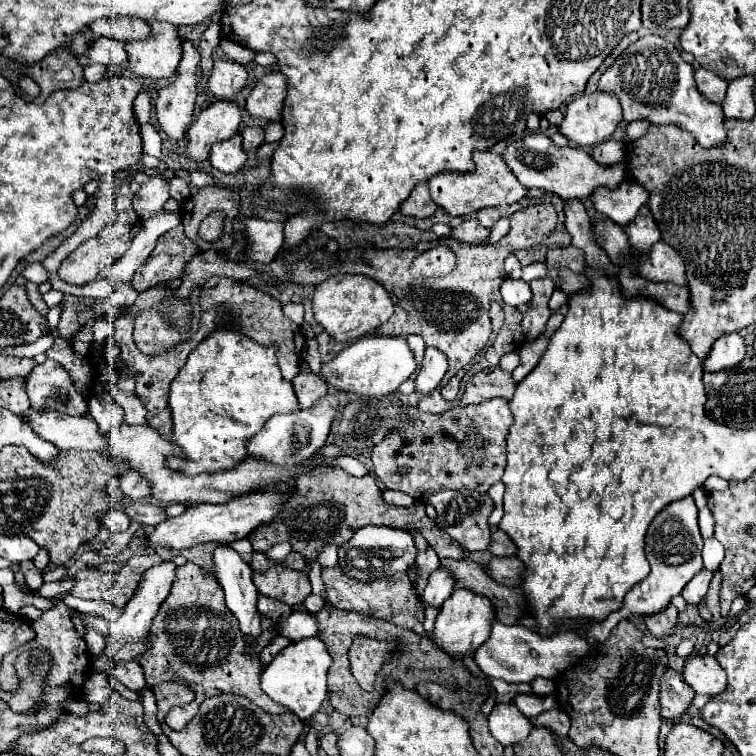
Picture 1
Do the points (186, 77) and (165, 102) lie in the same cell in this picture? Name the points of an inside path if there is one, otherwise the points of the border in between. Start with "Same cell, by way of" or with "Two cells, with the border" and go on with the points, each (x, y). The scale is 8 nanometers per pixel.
Same cell, by way of (164, 101)

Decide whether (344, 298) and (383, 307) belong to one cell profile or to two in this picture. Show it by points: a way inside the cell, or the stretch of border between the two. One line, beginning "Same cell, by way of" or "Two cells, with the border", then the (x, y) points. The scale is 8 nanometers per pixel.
Same cell, by way of (347, 301)

